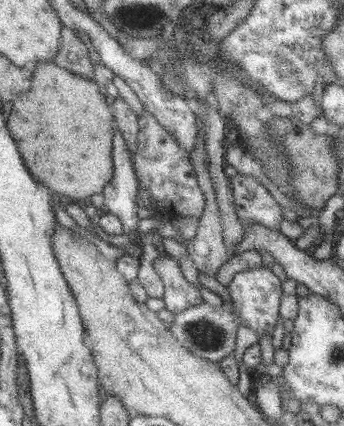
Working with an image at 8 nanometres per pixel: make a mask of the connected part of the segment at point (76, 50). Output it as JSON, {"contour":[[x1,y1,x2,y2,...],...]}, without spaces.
{"contour":[[61,25,60,48,51,62,81,78,94,80,93,65,91,65,87,48,73,33,73,30,65,25]]}

